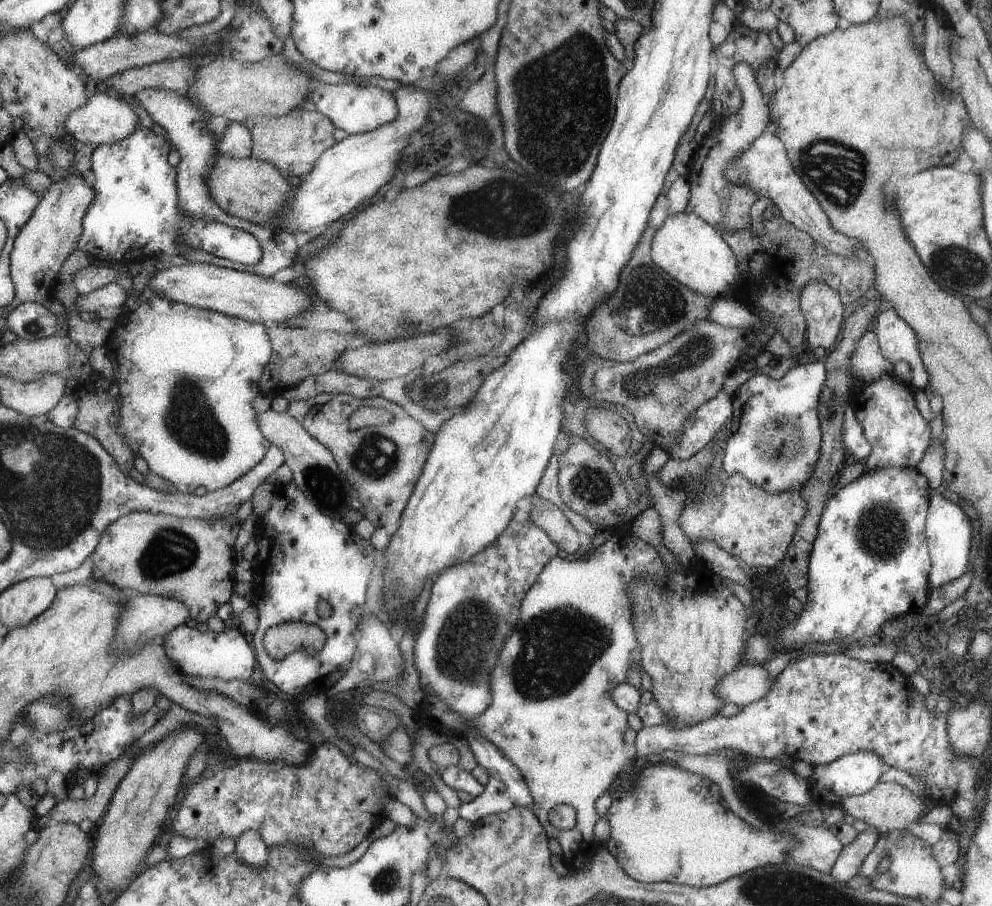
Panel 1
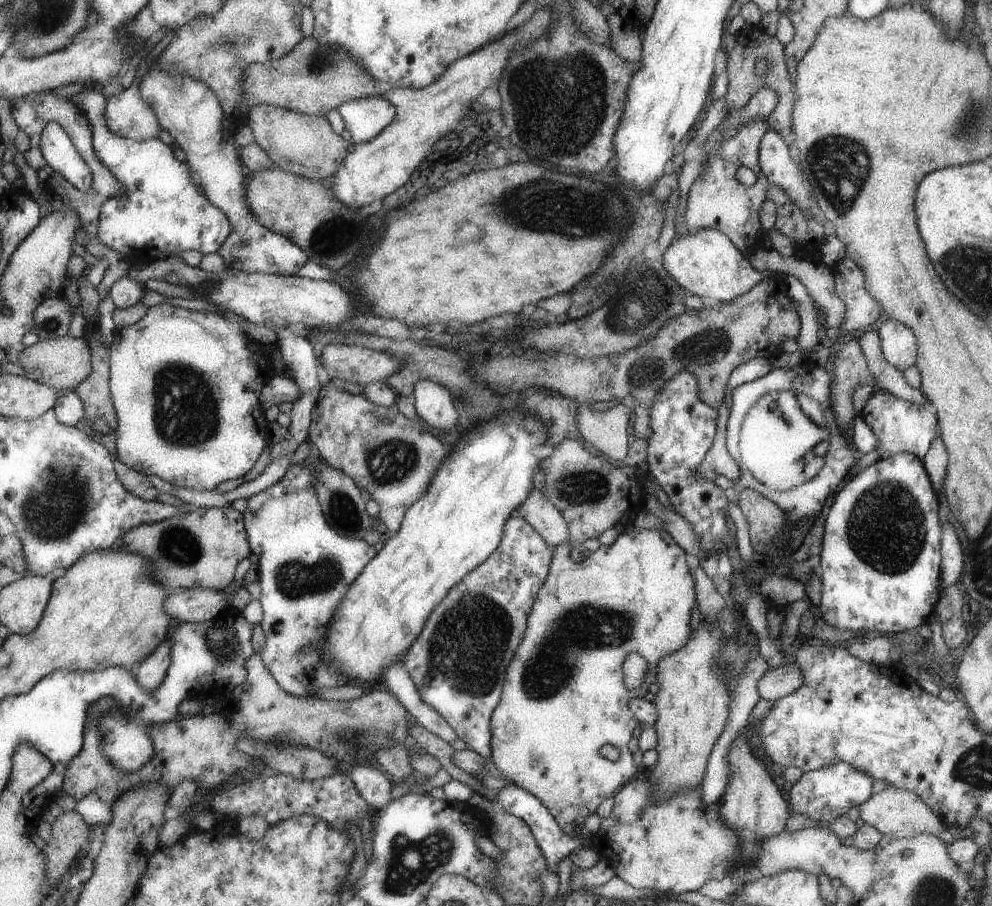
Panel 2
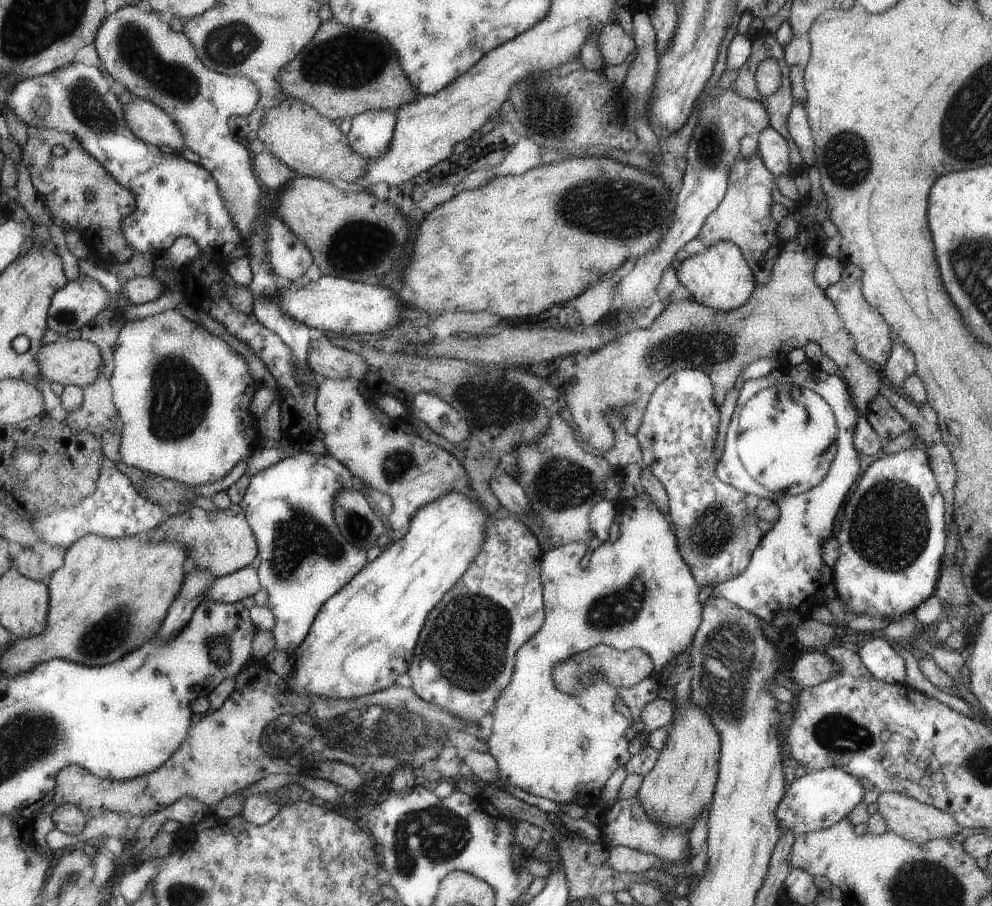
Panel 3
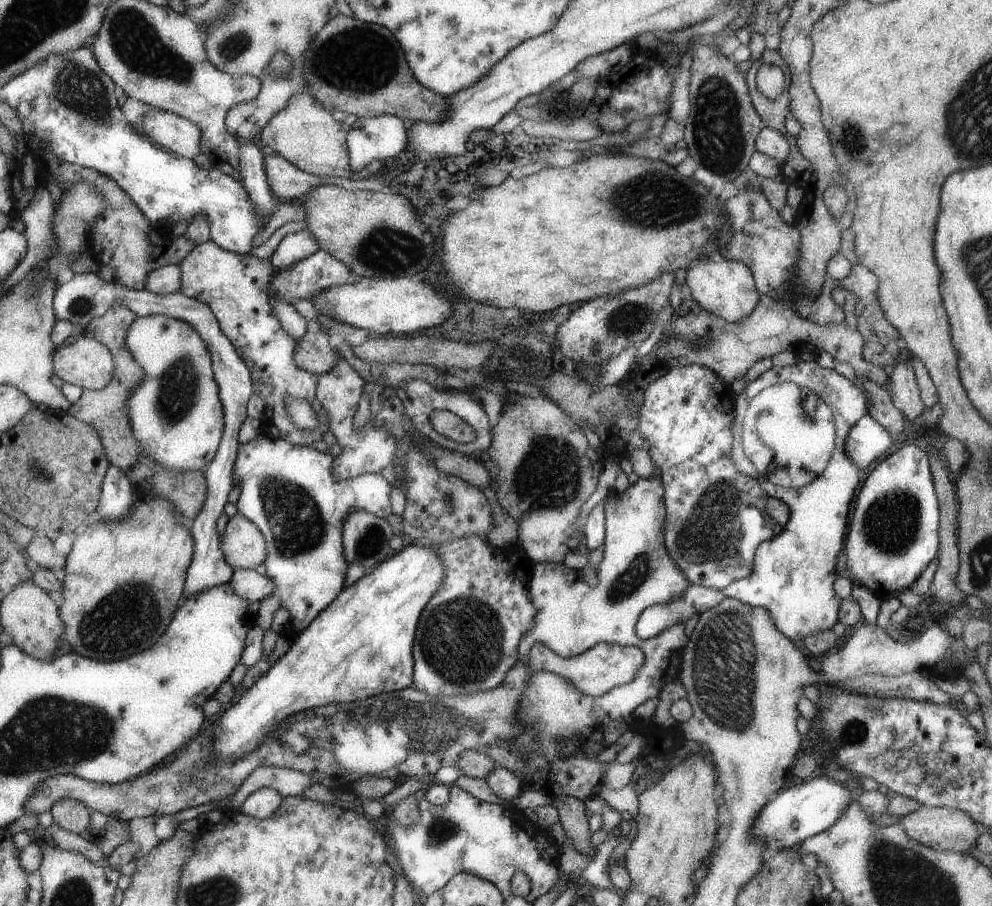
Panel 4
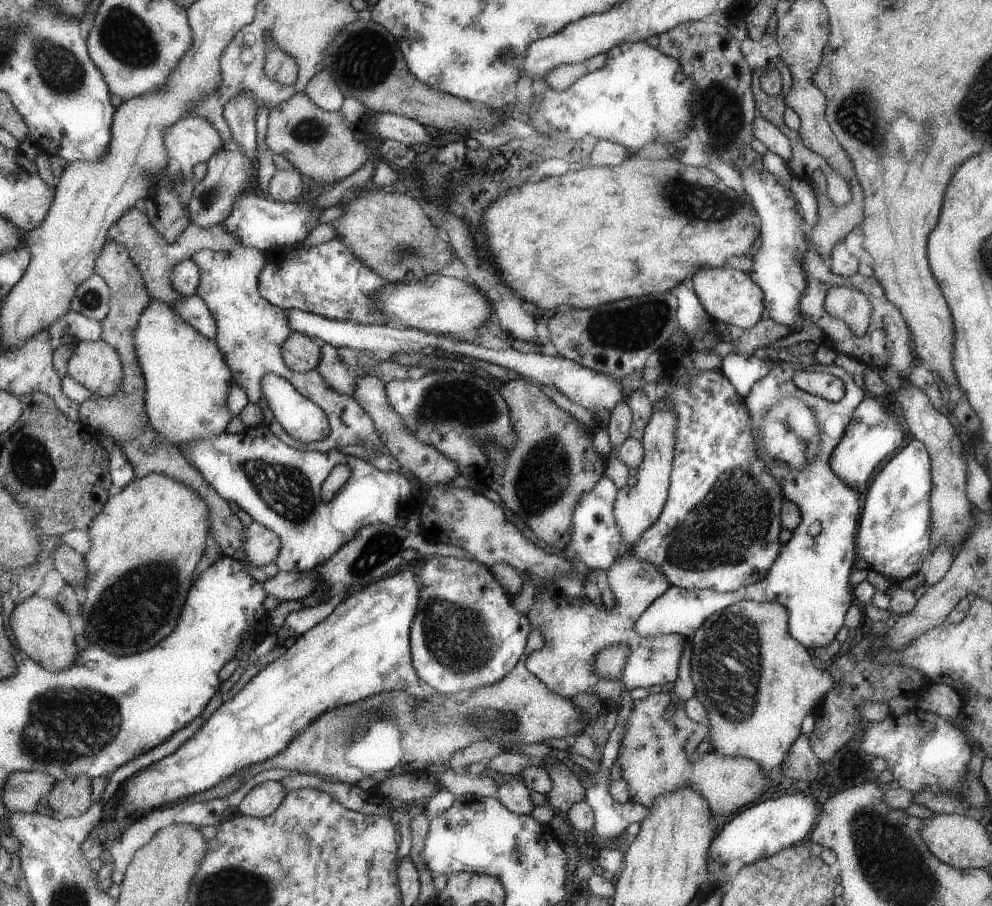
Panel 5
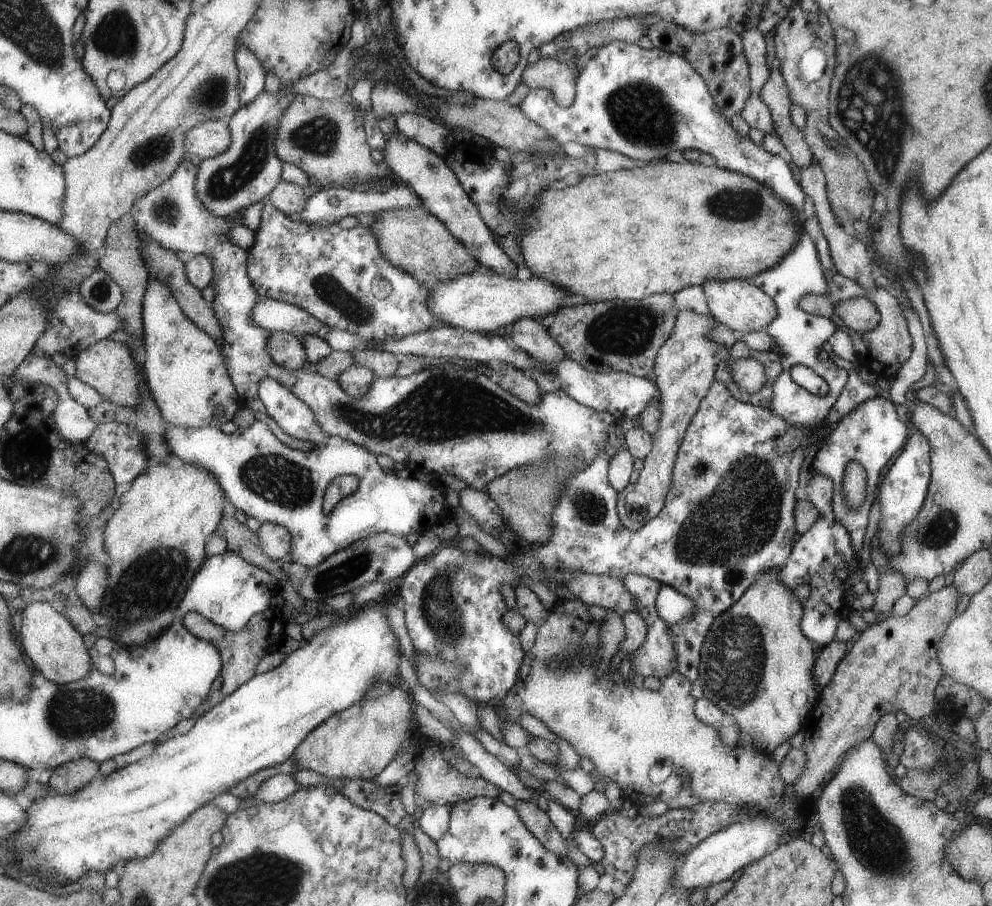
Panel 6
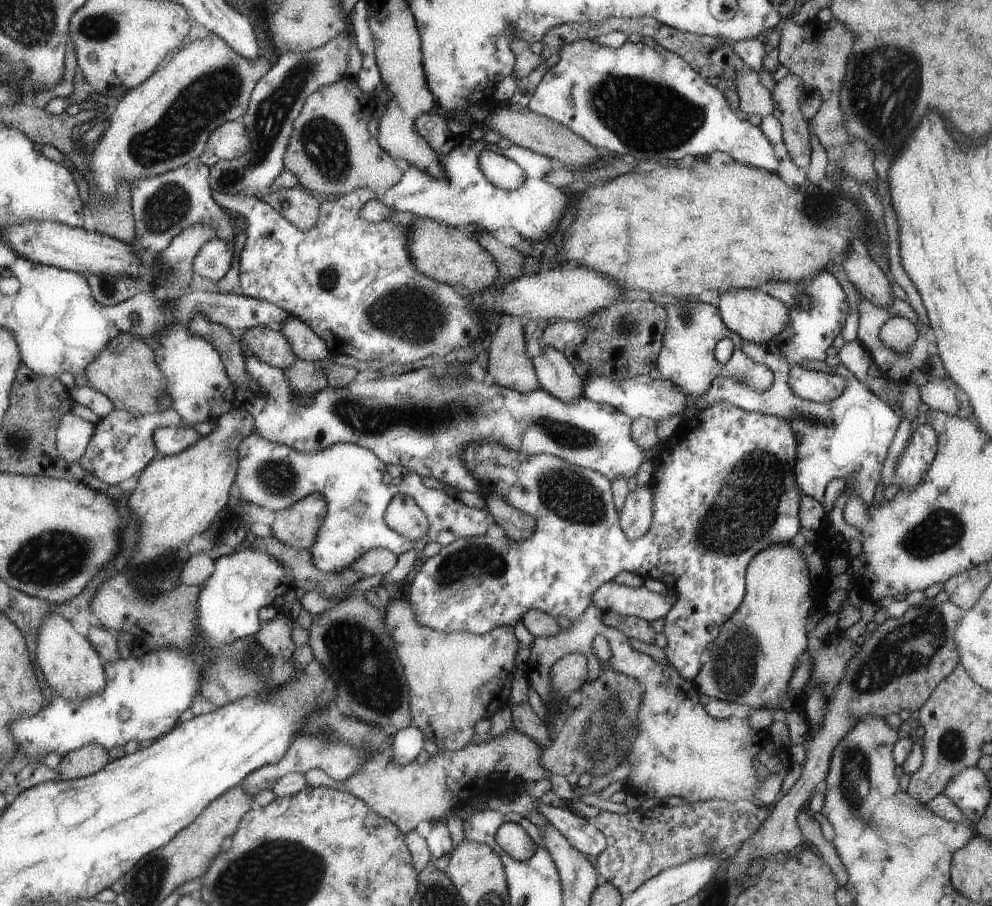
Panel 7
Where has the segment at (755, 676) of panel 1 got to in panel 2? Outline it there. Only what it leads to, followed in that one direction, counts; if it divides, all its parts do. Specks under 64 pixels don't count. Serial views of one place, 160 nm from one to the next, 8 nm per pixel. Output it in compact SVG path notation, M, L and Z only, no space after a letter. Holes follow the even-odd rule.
M788 662L773 669L768 668L765 674L756 681L756 689L760 698L773 702L775 699L792 693L803 684L803 681L800 667Z

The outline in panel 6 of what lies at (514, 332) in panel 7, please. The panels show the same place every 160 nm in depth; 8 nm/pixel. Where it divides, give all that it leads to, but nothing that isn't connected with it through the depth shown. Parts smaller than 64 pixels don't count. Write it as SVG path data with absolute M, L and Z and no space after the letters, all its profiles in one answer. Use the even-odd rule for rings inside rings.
M504 365L506 367L502 372L498 385L524 403L536 405L540 401L541 394L537 392L535 381L531 379L527 372L516 369L511 365Z

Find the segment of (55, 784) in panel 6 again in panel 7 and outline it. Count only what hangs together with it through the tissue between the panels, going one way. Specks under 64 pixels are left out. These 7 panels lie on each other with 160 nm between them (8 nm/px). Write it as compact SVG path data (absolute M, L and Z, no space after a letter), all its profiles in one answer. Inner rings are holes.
M97 743L67 753L59 764L64 781L80 779L103 770L110 762L109 751Z

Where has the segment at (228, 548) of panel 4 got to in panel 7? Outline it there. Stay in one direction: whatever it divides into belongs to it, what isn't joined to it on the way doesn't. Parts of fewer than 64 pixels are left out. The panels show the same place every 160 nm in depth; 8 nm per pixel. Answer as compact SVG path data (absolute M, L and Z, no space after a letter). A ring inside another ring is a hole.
M311 493L295 501L293 506L275 512L271 526L272 536L294 549L309 549L316 541L316 532L320 528L322 518L326 513L326 502L319 493Z

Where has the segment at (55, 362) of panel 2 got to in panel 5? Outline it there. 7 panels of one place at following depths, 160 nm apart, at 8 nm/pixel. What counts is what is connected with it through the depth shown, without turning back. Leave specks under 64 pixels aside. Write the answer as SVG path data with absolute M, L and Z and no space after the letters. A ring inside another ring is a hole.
M105 339L77 343L67 374L90 388L93 395L115 394L124 381L124 363L120 351Z

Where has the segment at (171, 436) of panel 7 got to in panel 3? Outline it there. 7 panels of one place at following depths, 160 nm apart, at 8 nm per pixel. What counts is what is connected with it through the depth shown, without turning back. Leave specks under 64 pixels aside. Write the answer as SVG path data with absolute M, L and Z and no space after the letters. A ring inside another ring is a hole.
M302 450L277 461L255 473L249 482L244 497L237 505L245 510L247 522L252 526L259 543L260 563L258 571L262 586L269 591L268 608L275 616L272 628L276 638L276 648L285 652L290 660L295 660L297 648L305 641L315 621L316 614L329 597L348 584L367 564L365 550L357 550L341 534L332 518L332 506L336 494L341 489L360 490L366 487L351 471L335 457L324 453L313 454Z

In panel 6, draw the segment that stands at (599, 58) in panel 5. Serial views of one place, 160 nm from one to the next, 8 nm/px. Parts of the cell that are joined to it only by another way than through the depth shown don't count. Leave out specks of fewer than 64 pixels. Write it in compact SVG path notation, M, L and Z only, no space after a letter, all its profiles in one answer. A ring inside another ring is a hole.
M539 57L536 62L527 64L520 74L520 83L528 88L541 87L552 91L552 98L561 106L568 107L574 99L576 93L576 60L577 57L570 58L565 62L559 62L555 58Z

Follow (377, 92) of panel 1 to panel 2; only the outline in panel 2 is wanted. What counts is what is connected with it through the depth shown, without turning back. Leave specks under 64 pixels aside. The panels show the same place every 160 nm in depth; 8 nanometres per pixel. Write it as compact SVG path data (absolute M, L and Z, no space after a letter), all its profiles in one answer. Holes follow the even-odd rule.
M381 96L343 103L337 111L349 131L349 141L355 145L375 138L395 116L395 107Z

